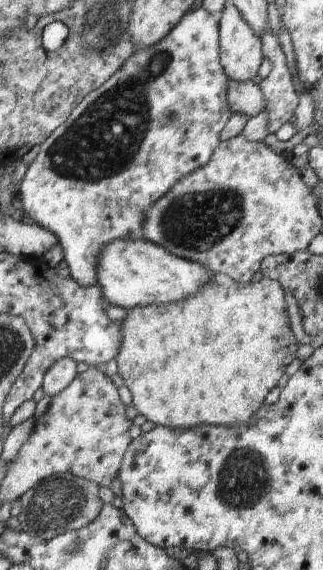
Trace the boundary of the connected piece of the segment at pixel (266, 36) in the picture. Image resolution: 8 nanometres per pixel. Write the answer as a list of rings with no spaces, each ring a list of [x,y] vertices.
[[[268,24],[260,39],[263,54],[271,61],[272,69],[269,76],[259,85],[264,94],[265,110],[268,114],[267,126],[270,133],[275,133],[295,114],[299,94],[293,84],[278,35],[269,29]]]

